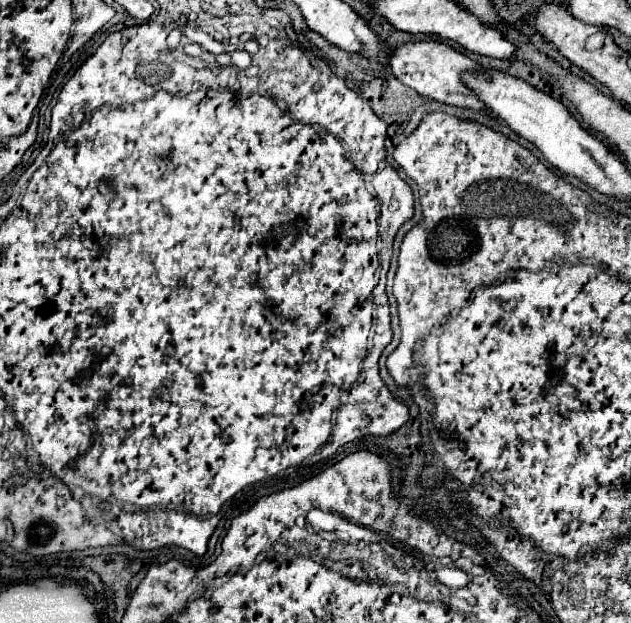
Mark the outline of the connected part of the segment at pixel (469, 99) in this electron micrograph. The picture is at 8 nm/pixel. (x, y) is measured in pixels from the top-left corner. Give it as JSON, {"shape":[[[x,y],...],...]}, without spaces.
{"shape":[[[424,39],[424,41],[416,41],[416,43],[412,43],[412,41],[402,43],[402,45],[392,49],[392,53],[388,57],[388,65],[390,65],[392,73],[404,85],[416,89],[424,97],[430,97],[430,99],[436,99],[436,101],[442,101],[442,103],[450,103],[450,105],[456,105],[456,107],[490,111],[460,79],[460,75],[464,71],[474,71],[478,65],[472,59],[468,59],[466,55],[462,55],[460,51],[442,43],[442,41]]]}

